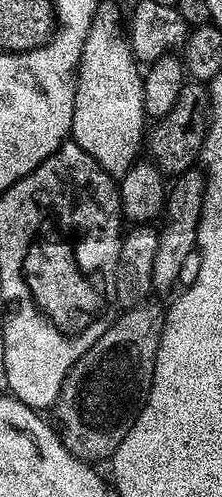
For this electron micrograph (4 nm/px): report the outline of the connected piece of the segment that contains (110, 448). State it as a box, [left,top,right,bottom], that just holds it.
[55,302,166,464]

